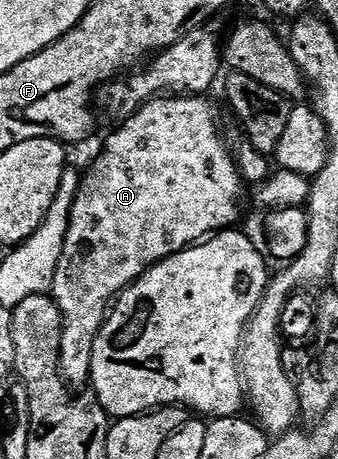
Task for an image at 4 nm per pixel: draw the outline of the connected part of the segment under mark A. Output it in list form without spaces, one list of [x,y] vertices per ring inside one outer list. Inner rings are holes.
[[[169,93],[164,97],[154,97],[136,108],[137,111],[118,131],[113,131],[105,139],[105,152],[93,163],[89,172],[84,172],[81,188],[77,190],[77,196],[71,209],[69,228],[67,229],[67,241],[63,245],[63,257],[59,257],[59,269],[55,269],[55,281],[51,297],[57,303],[61,311],[61,366],[59,368],[62,379],[70,388],[90,386],[91,357],[95,349],[95,337],[100,333],[101,326],[105,323],[107,312],[111,304],[120,296],[121,292],[131,283],[137,282],[149,268],[164,261],[168,255],[174,255],[192,247],[204,240],[210,233],[220,233],[232,228],[237,219],[237,203],[243,188],[243,176],[237,167],[234,152],[229,151],[221,131],[217,128],[217,111],[213,103],[201,93]]]

